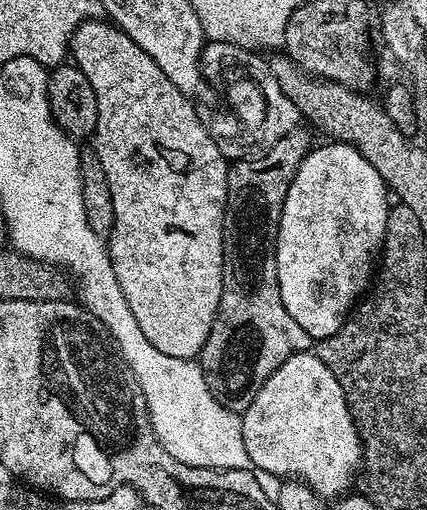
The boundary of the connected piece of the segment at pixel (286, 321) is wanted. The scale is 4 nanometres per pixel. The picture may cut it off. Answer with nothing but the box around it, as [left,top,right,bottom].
[200,131,312,413]

